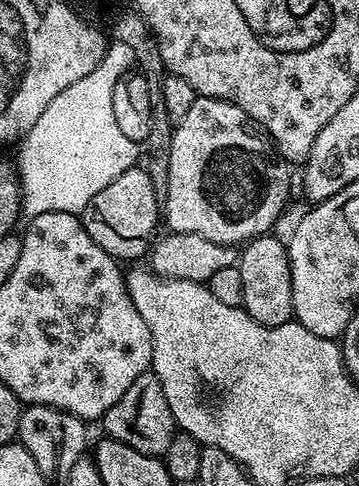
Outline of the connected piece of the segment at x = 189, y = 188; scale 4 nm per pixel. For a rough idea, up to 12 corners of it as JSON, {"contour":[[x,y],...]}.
{"contour":[[242,108],[175,123],[162,218],[236,246],[267,234],[292,178]]}

